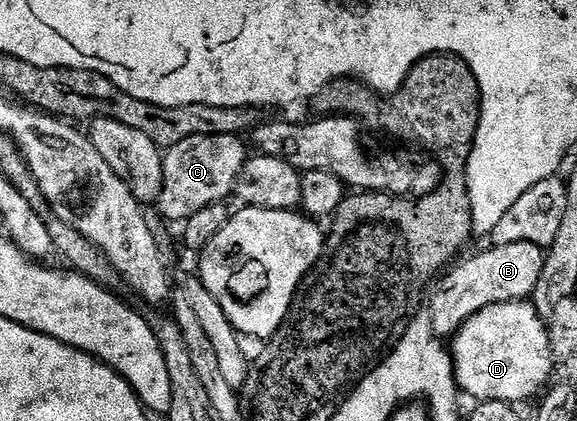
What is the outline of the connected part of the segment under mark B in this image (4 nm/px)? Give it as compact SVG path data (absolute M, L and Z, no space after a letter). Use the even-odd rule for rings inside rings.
M506 243L492 245L485 253L476 253L473 257L466 258L461 265L453 264L439 278L435 286L436 294L434 294L435 289L431 294L433 297L430 316L432 330L437 338L451 338L463 327L466 319L470 319L475 313L494 303L531 298L538 283L538 275L542 275L544 254L545 250L534 243Z

